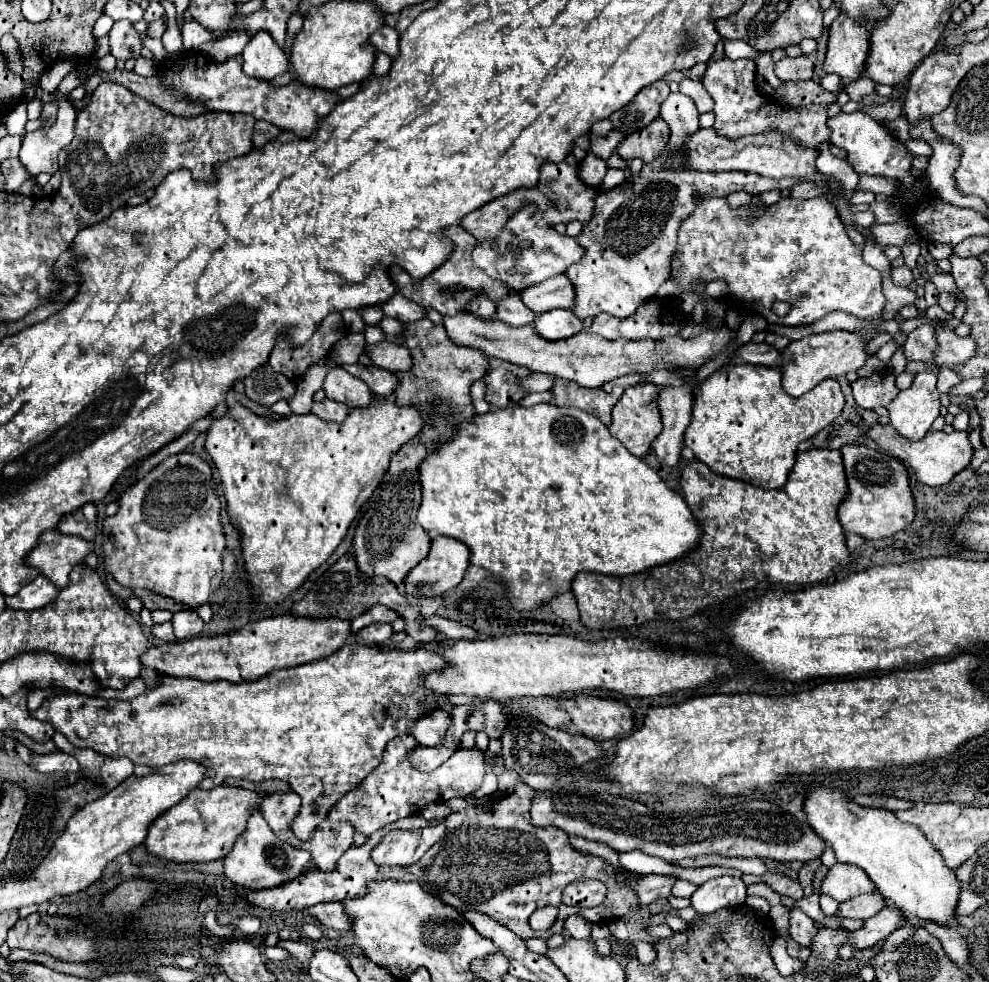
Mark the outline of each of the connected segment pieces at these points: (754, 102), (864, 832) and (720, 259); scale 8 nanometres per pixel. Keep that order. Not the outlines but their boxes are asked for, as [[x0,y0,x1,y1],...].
[[702,57,830,149],[804,787,960,925],[670,197,886,325]]

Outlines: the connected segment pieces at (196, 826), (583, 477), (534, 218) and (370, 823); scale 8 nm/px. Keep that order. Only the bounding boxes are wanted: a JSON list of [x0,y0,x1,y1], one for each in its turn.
[[144,785,262,863],[418,403,700,611],[472,203,584,291],[328,735,484,835]]

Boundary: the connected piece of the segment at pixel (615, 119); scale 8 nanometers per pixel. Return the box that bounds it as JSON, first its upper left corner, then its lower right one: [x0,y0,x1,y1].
[610,81,670,133]

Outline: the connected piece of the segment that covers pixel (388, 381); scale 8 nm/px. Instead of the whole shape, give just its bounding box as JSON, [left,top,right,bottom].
[342,365,398,397]

